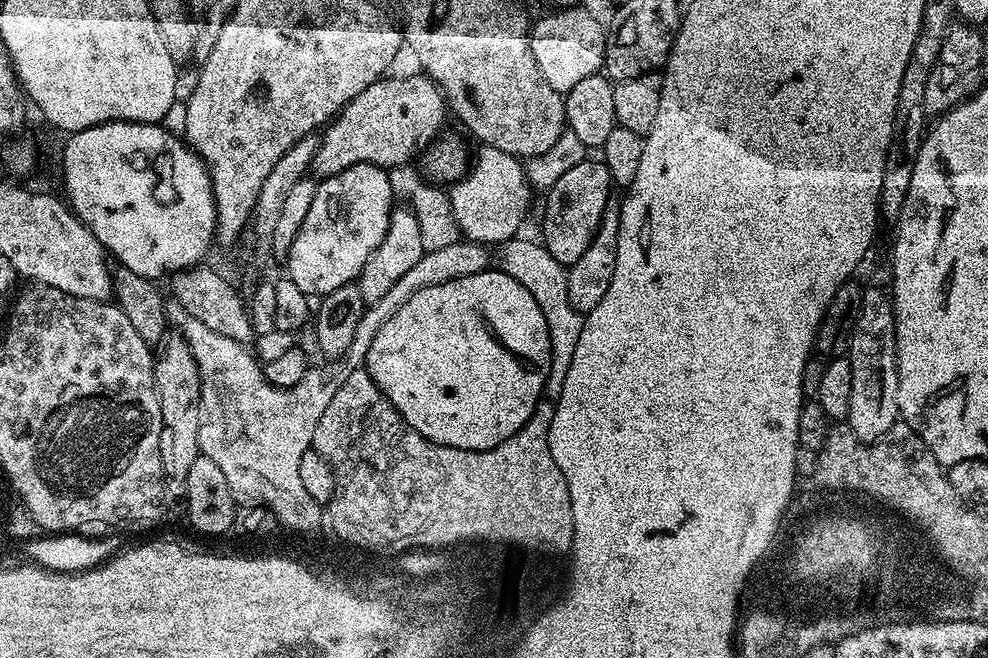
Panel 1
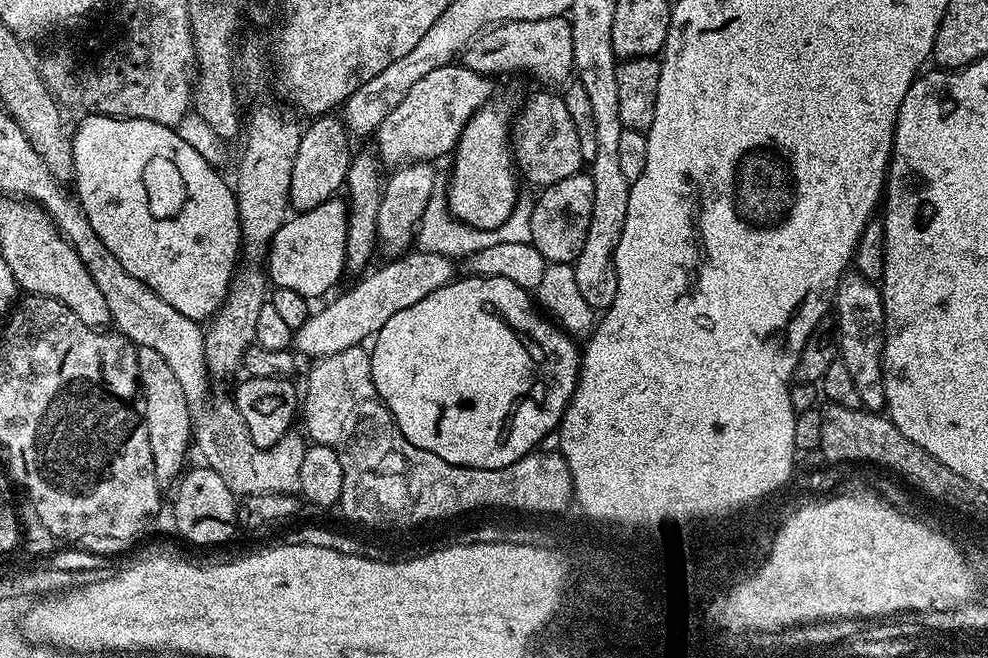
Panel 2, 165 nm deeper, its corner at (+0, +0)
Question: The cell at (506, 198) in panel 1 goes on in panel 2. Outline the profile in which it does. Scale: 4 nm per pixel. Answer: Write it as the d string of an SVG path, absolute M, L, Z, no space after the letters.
M438 178L432 191L430 202L427 203L424 211L424 219L422 225L417 231L416 246L421 252L440 253L448 256L453 260L469 257L471 254L482 251L488 246L502 242L513 243L532 243L533 231L530 227L530 218L532 217L532 204L524 200L517 201L515 207L512 208L510 218L500 228L475 228L469 223L455 217L448 205L447 183Z

